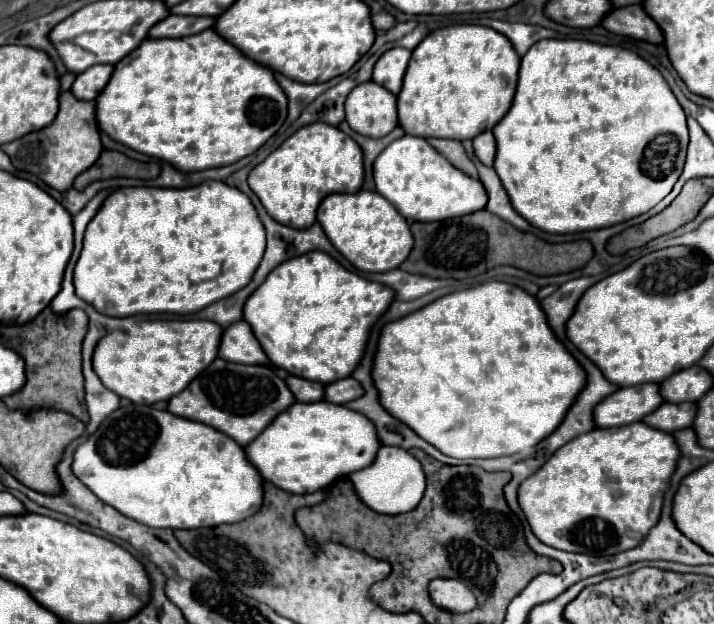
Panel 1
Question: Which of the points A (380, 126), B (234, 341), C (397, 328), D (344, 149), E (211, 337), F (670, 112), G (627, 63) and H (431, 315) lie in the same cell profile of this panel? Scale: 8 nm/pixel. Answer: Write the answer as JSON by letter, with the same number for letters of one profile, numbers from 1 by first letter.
{"A":1,"B":2,"C":3,"D":4,"E":5,"F":6,"G":6,"H":3}

